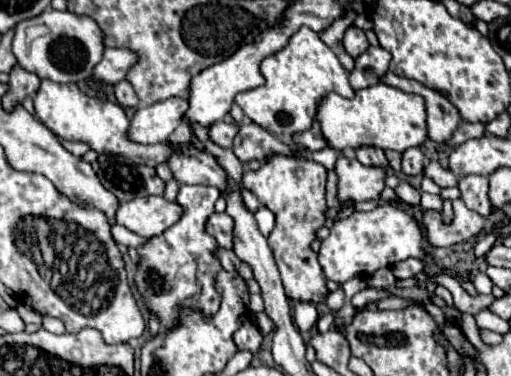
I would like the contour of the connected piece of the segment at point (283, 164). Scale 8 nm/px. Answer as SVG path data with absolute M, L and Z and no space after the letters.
M273 155L267 159L267 163L261 165L257 171L247 171L243 175L243 187L247 191L253 191L253 195L259 199L261 205L265 205L273 215L275 215L275 231L269 235L269 247L275 255L275 263L279 267L285 295L299 303L323 303L325 297L329 295L327 289L327 279L321 271L321 265L317 263L317 253L311 249L311 243L317 239L317 231L325 225L327 219L327 203L325 203L325 181L327 181L327 169L321 163L315 163L311 159L293 159L293 157L283 157L283 155Z

